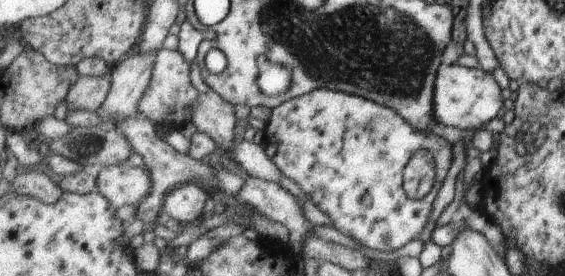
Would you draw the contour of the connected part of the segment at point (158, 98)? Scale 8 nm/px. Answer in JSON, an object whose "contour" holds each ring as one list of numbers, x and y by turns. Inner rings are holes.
{"contour":[[163,47,158,53,149,87,140,99,138,111,158,128,180,130,188,121,193,122,193,103,198,101,199,96,200,93,191,85,190,61,182,51]]}

